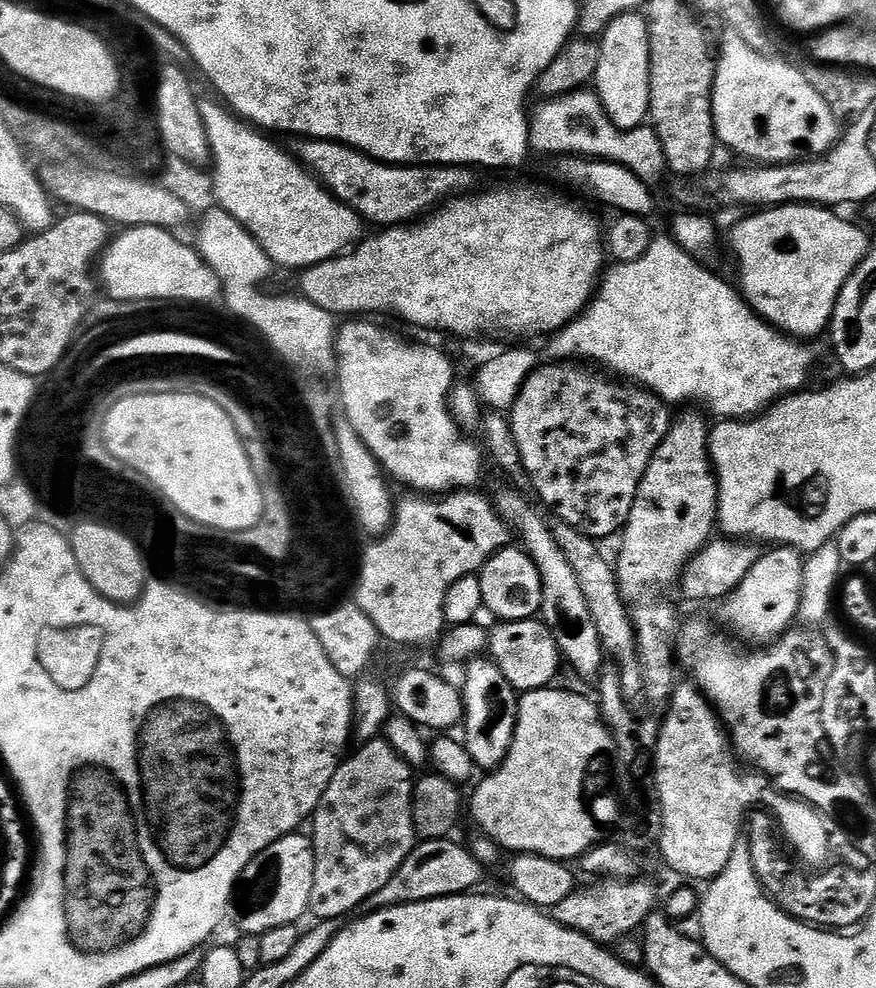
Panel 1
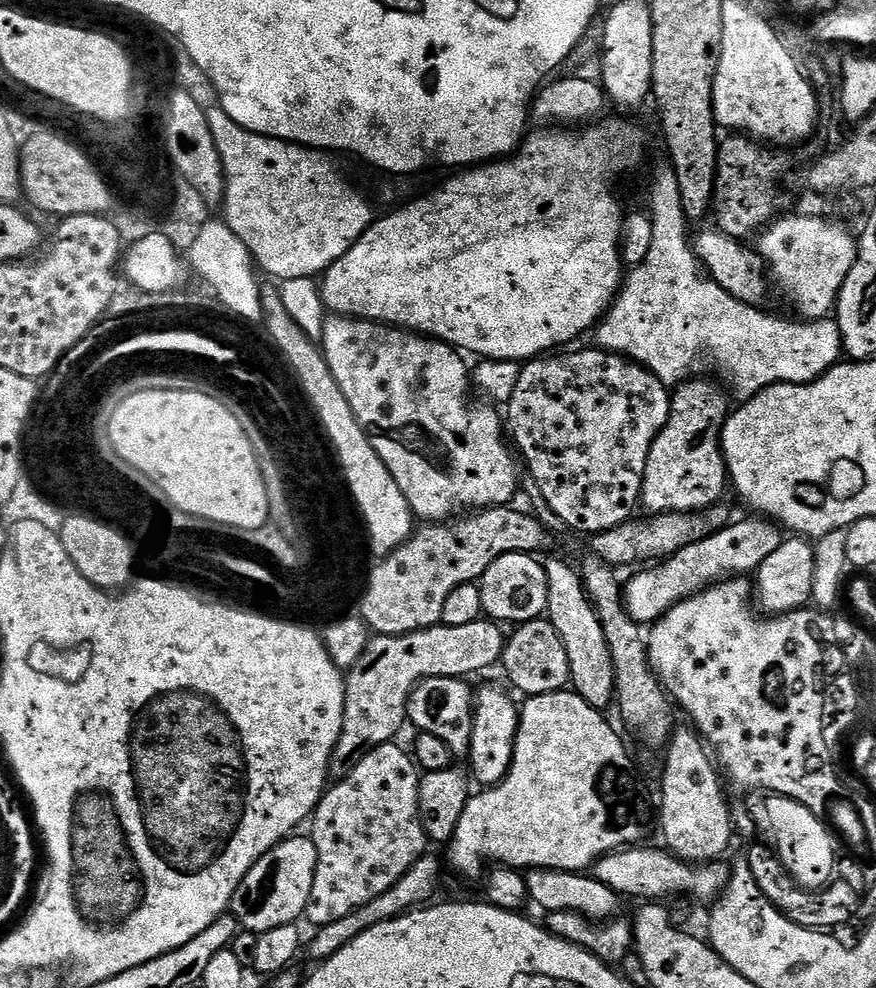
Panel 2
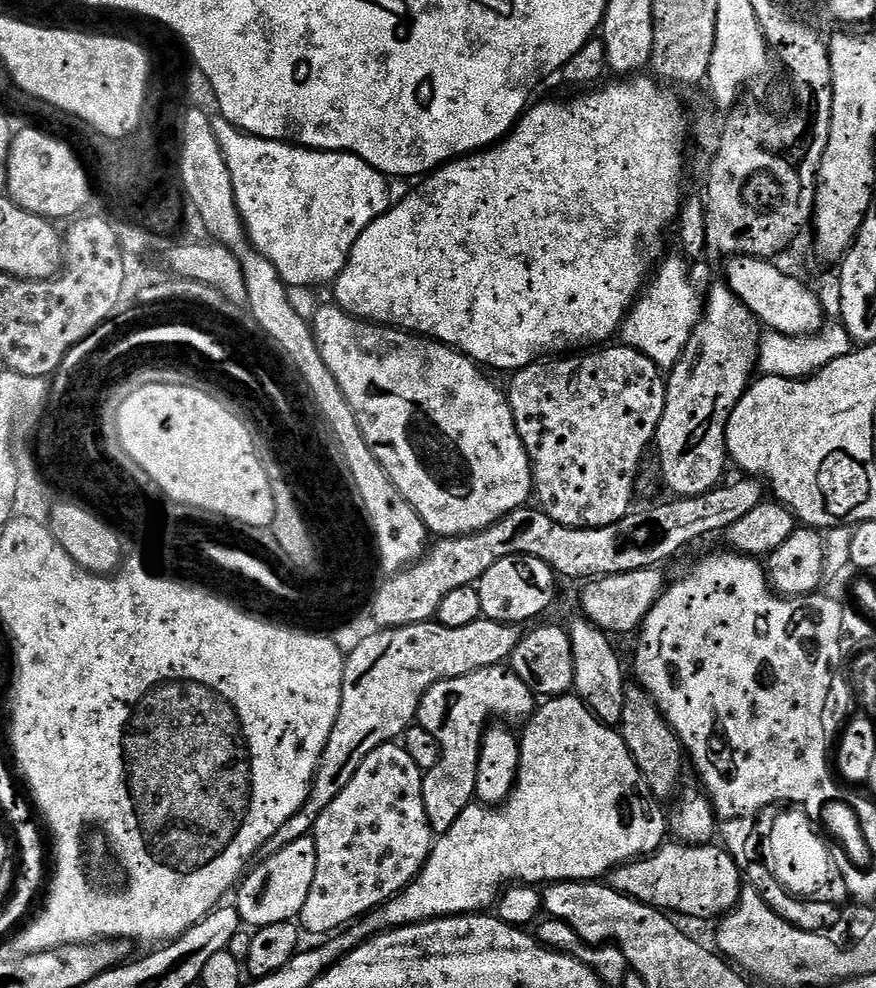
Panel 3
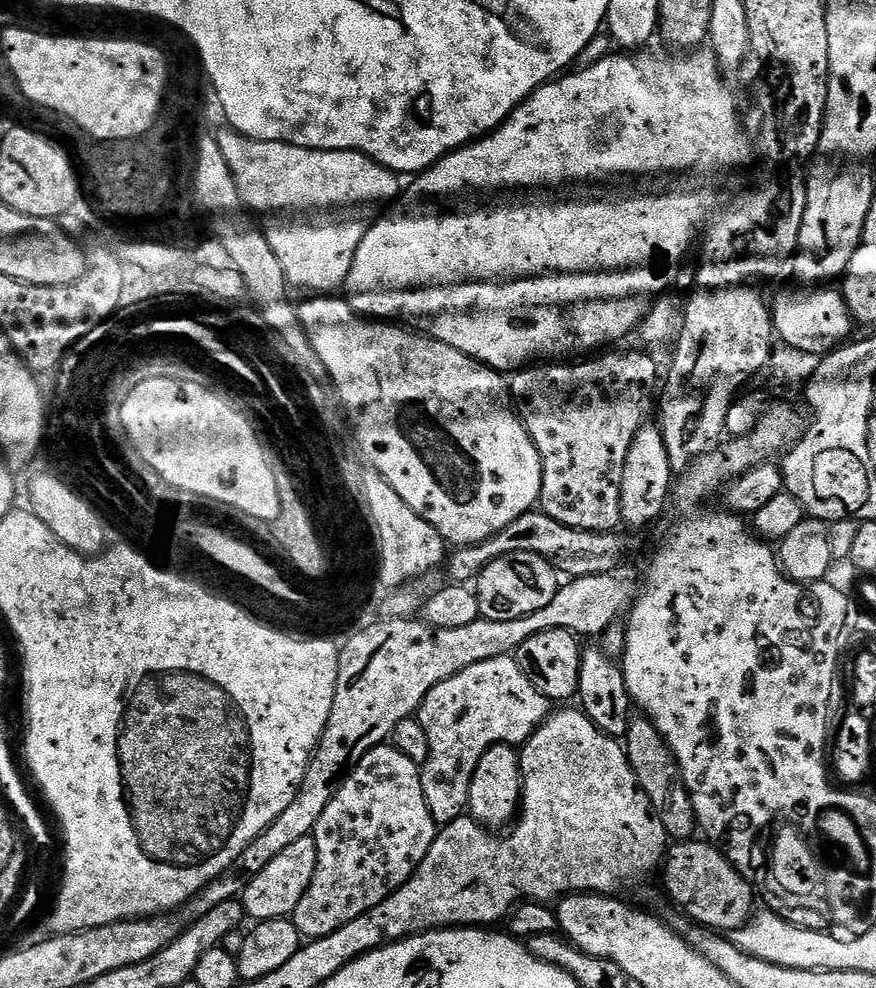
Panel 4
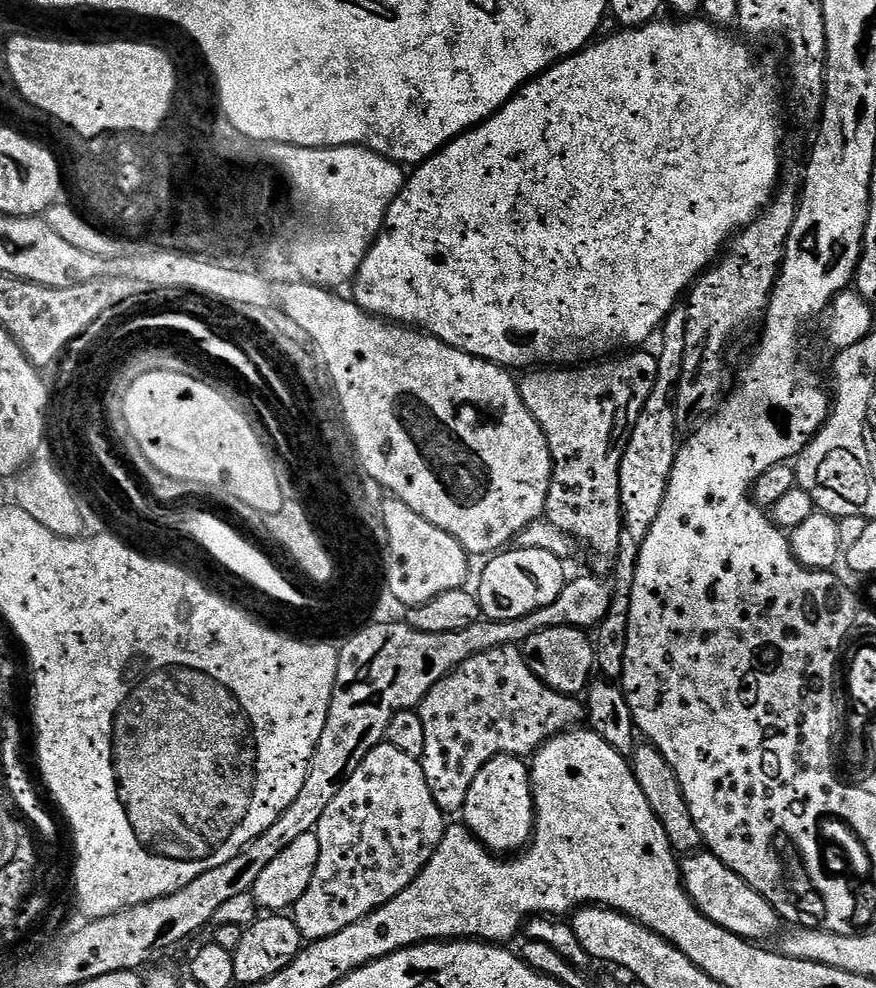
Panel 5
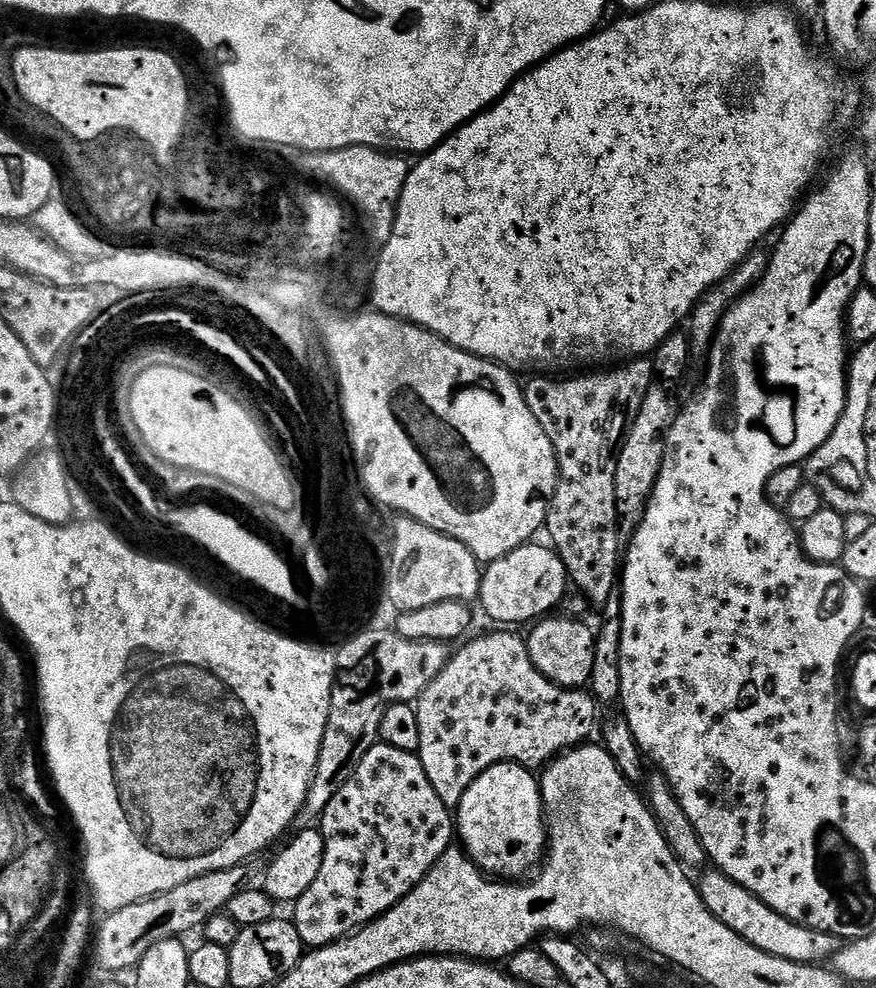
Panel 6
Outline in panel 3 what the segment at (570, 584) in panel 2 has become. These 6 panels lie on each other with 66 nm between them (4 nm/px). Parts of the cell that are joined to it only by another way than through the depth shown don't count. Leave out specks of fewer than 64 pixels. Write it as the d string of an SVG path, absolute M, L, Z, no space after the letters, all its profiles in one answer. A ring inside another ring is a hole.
M583 618L567 621L570 650L574 650L574 682L572 687L575 695L586 707L596 715L602 723L609 726L619 725L622 718L624 692L624 664L611 644L609 633L602 631Z

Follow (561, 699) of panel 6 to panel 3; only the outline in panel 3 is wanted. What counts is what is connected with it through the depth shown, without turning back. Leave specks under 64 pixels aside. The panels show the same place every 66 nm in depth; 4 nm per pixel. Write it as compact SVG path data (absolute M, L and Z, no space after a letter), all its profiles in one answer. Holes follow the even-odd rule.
M495 664L458 678L439 680L430 686L430 690L426 690L416 712L416 720L430 730L430 734L434 734L434 742L438 742L440 747L438 762L424 773L422 786L426 818L433 833L450 830L454 818L458 818L458 814L462 814L462 810L476 800L478 758L484 734L490 727L488 719L501 716L504 719L501 721L520 726L530 719L537 707L538 700L530 686L514 674L511 666L504 664Z

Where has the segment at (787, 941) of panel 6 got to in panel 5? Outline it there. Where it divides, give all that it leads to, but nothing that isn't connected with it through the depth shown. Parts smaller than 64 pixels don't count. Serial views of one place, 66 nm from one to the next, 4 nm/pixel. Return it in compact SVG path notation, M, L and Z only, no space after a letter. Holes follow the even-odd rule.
M702 850L687 855L680 865L688 896L695 902L699 912L715 925L753 942L766 942L777 930L780 918L775 905L739 878L716 855Z

